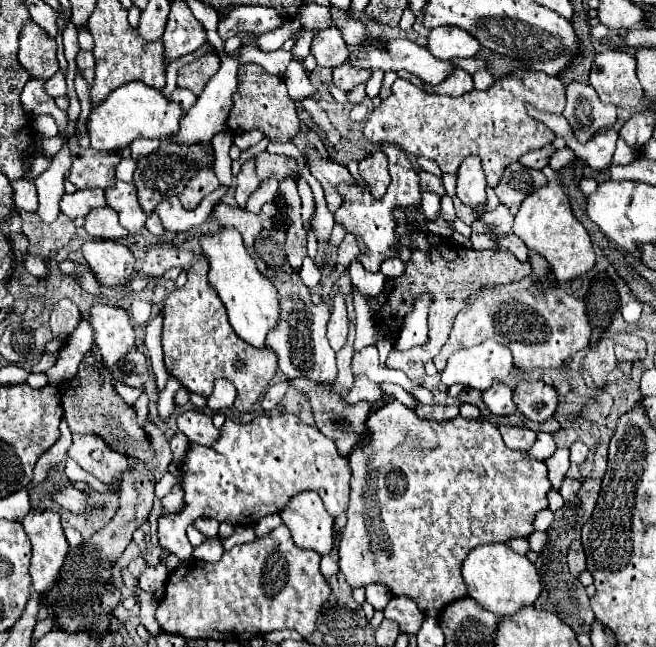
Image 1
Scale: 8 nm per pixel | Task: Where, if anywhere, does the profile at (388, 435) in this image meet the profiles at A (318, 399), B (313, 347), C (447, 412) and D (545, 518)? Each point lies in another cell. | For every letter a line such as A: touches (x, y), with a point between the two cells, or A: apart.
A: touches (369, 439)
B: apart
C: touches (431, 419)
D: touches (535, 515)

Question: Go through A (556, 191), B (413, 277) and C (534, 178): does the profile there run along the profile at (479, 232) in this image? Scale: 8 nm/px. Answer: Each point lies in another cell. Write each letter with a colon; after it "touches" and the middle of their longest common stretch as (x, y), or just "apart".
A: touches (517, 235)
B: touches (500, 250)
C: touches (507, 208)

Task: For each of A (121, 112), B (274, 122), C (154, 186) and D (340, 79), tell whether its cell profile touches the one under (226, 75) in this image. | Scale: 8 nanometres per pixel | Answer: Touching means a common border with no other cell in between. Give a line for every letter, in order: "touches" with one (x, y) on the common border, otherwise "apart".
A: touches (179, 126)
B: touches (232, 98)
C: touches (189, 143)
D: apart

